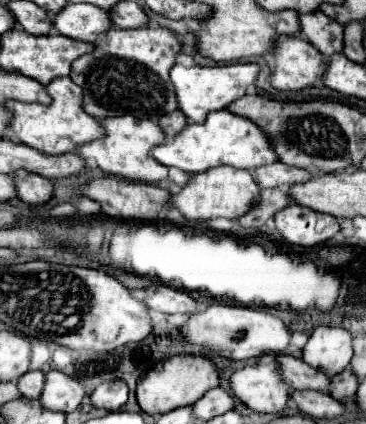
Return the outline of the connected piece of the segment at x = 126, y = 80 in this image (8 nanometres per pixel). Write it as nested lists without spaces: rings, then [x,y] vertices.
[[[144,27],[144,29],[110,29],[98,39],[92,53],[72,63],[72,81],[84,91],[84,109],[98,117],[134,115],[140,119],[158,121],[164,113],[178,109],[170,69],[176,63],[182,43],[170,29]]]

